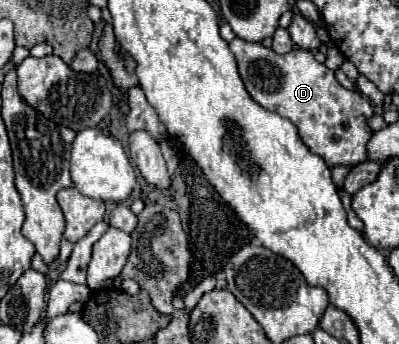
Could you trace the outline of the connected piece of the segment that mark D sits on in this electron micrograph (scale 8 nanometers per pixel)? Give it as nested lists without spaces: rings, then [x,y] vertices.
[[[238,37],[230,43],[230,51],[236,57],[238,73],[250,97],[264,109],[290,119],[310,153],[320,155],[328,167],[356,165],[366,159],[366,143],[372,135],[368,127],[368,119],[372,117],[370,101],[358,91],[344,89],[340,83],[338,93],[334,93],[334,71],[318,63],[310,51],[294,49],[286,55],[276,55],[262,43],[240,41]]]

